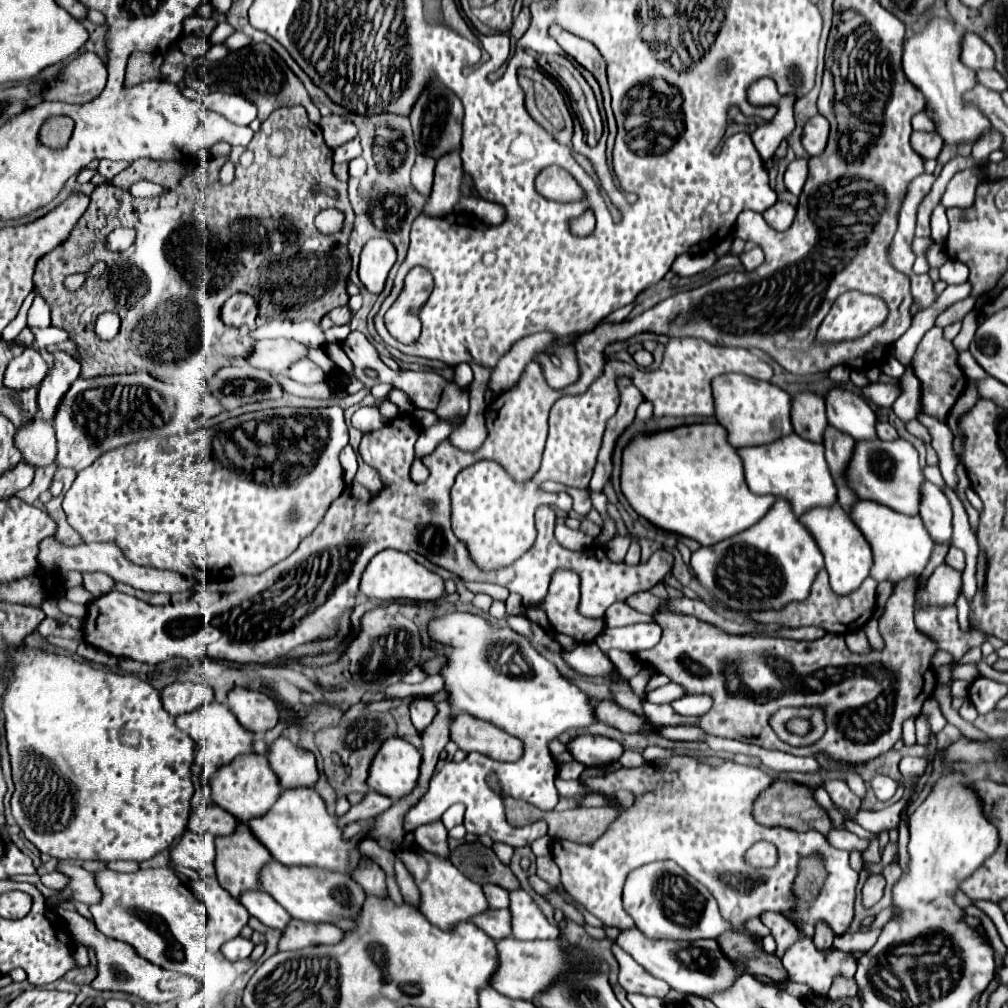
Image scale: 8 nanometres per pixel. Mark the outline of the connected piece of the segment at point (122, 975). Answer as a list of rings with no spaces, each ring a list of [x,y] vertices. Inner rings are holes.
[[[60,912],[62,918],[66,920],[66,926],[68,926],[68,932],[74,940],[82,942],[84,946],[90,946],[96,954],[96,960],[98,960],[98,974],[96,978],[90,982],[90,986],[94,990],[118,990],[118,992],[126,992],[126,994],[134,994],[138,998],[142,998],[144,1002],[148,1004],[162,1004],[162,1002],[170,1002],[178,996],[184,994],[184,990],[190,990],[190,994],[194,994],[196,990],[192,990],[194,982],[192,978],[188,978],[186,974],[180,974],[180,972],[172,972],[172,970],[166,970],[166,968],[160,968],[152,962],[148,962],[146,958],[138,956],[136,950],[130,946],[130,944],[124,944],[120,940],[114,940],[114,938],[108,938],[104,936],[96,924],[88,918],[84,918],[82,914],[78,912]]]

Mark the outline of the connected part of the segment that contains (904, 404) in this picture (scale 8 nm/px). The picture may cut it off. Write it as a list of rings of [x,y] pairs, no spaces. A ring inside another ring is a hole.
[[[908,364],[908,370],[904,372],[904,376],[900,378],[902,384],[902,392],[894,402],[894,412],[898,418],[902,418],[904,422],[916,418],[916,414],[920,412],[920,380],[914,374],[912,366]]]

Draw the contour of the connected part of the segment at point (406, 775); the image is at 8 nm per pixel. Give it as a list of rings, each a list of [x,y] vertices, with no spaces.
[[[390,738],[380,748],[372,762],[372,774],[368,776],[368,786],[392,800],[408,796],[420,778],[422,754],[402,738]]]

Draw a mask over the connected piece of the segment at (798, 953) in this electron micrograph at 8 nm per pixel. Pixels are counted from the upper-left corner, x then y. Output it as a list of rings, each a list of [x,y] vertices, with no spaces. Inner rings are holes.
[[[798,928],[798,932],[802,934],[802,938],[794,944],[794,967],[793,950],[790,946],[782,956],[782,965],[788,972],[789,979],[810,984],[814,992],[828,992],[836,976],[844,978],[854,976],[857,961],[850,953],[837,950],[829,954],[819,952],[814,948],[812,940],[804,936],[802,928]],[[802,960],[804,960],[804,970],[802,970]]]

